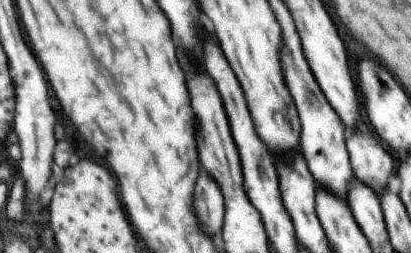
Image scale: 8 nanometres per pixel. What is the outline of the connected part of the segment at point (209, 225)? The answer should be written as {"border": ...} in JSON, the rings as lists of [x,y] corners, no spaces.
{"border":[[[200,174],[200,184],[196,184],[196,212],[200,212],[200,228],[204,228],[206,236],[214,236],[222,226],[222,196],[218,186]]]}

